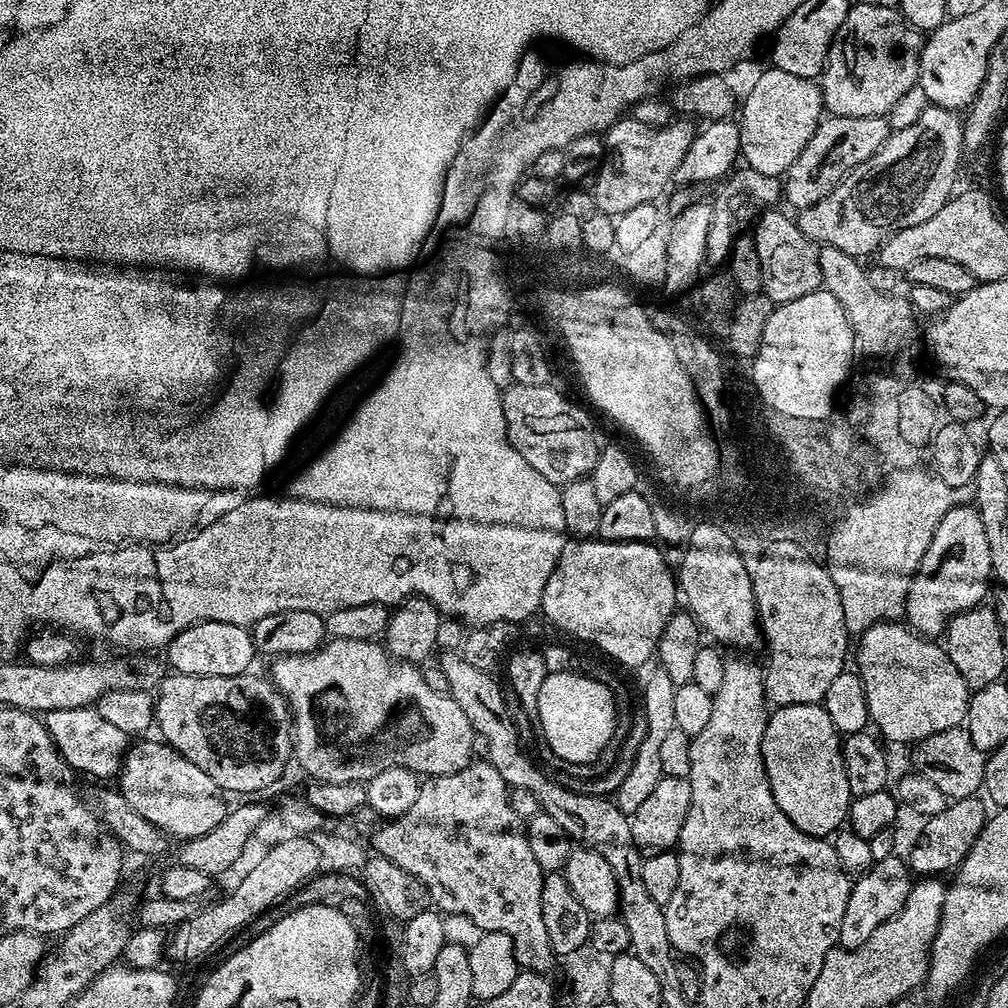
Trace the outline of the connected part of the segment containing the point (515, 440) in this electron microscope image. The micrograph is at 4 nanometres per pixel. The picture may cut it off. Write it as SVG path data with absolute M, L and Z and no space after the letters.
M513 382L510 387L503 389L500 401L506 418L508 441L514 446L514 450L518 450L518 454L522 454L522 458L526 458L526 462L530 462L530 466L534 466L534 470L542 474L542 478L546 478L551 484L563 486L575 480L591 477L600 457L602 444L601 441L596 441L595 430L588 428L592 424L591 418L574 401L567 400L558 389L552 387L551 383L518 384Z

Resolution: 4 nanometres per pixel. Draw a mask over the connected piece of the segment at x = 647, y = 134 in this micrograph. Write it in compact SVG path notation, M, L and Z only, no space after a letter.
M631 118L617 120L603 137L603 160L596 172L596 185L590 188L598 212L615 218L626 214L633 206L653 203L657 199L655 196L668 183L673 183L678 162L682 162L697 131L697 125L688 118L673 119L662 128L642 125Z

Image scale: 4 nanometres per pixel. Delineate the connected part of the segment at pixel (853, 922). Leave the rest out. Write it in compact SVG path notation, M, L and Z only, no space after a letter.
M896 855L875 861L860 876L855 877L850 898L846 902L846 914L842 914L842 930L838 941L841 948L857 948L890 918L902 910L914 883L913 873L907 863Z

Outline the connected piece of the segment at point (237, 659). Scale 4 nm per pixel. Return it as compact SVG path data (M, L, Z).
M200 620L168 643L166 655L167 667L181 676L242 676L251 669L248 667L258 653L245 625Z

